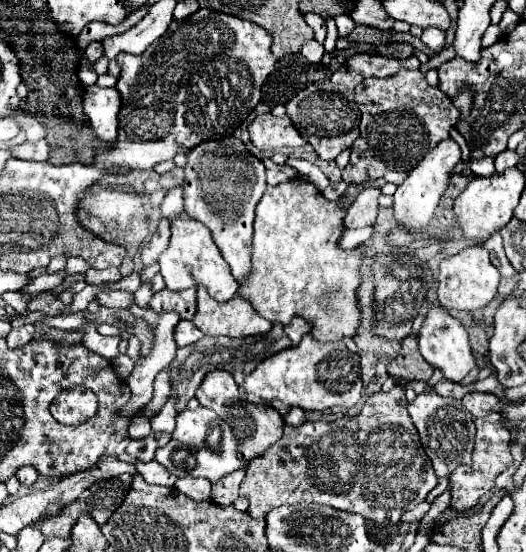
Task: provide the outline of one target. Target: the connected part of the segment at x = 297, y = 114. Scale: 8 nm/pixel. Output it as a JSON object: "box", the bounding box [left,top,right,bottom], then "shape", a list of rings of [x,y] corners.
{"box":[285,53,421,159],"shape":[[[355,53],[347,59],[347,63],[331,73],[329,77],[307,85],[303,91],[299,91],[285,107],[287,115],[291,117],[293,125],[301,133],[301,137],[313,147],[313,151],[321,159],[335,159],[343,149],[351,147],[353,141],[359,135],[359,121],[361,111],[355,103],[355,87],[369,77],[389,77],[395,75],[401,69],[419,69],[421,63],[411,55],[407,59],[393,59],[393,57],[381,57],[381,55],[369,55],[369,53]]]}

